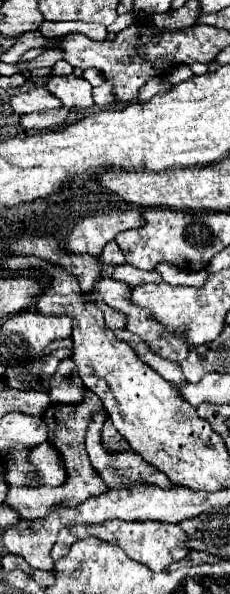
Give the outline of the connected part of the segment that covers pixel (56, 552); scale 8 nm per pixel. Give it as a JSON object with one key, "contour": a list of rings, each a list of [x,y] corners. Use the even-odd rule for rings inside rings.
{"contour":[[[110,520],[108,524],[92,524],[92,526],[68,526],[64,530],[60,530],[58,540],[52,548],[52,558],[58,560],[62,556],[68,554],[70,546],[74,542],[78,542],[80,538],[88,538],[88,536],[96,536],[106,540],[108,544],[120,546],[132,560],[146,564],[150,570],[162,572],[166,570],[172,562],[178,562],[182,558],[188,556],[190,546],[188,546],[188,534],[184,534],[184,530],[178,524],[164,524],[164,522],[148,522],[148,524],[140,524],[140,522],[124,522],[124,520]]]}

